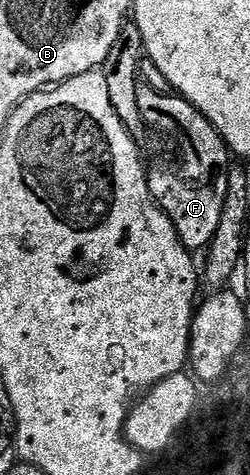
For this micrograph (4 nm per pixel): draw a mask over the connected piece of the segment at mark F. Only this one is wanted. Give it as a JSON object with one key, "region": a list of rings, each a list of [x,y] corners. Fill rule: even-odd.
{"region":[[[140,85],[137,89],[138,108],[144,118],[144,126],[153,132],[161,131],[172,138],[172,147],[177,151],[176,159],[164,159],[147,168],[146,182],[152,199],[170,217],[182,245],[193,253],[203,252],[209,246],[218,231],[219,221],[222,219],[223,201],[227,193],[228,166],[230,152],[228,144],[214,129],[214,125],[190,101],[175,93],[163,95],[154,89]]]}

